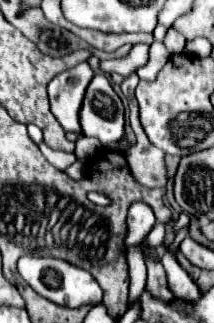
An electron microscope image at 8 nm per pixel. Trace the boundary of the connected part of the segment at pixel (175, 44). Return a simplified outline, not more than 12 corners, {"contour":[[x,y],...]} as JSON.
{"contour":[[173,27],[163,40],[170,54],[180,54],[186,40]]}

